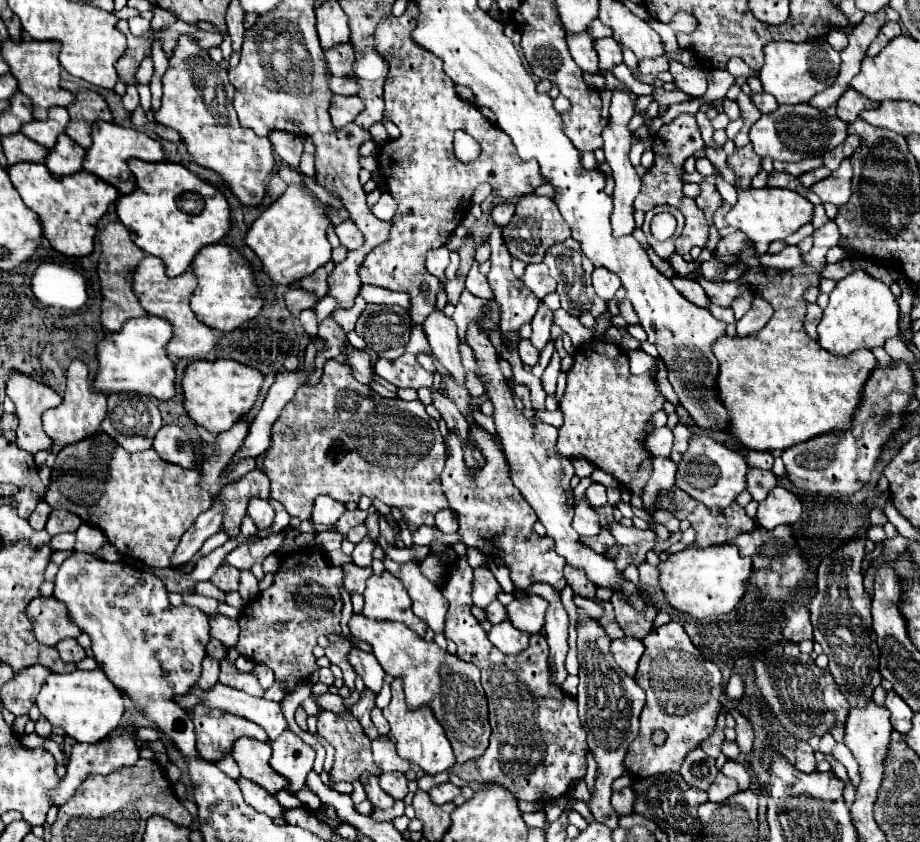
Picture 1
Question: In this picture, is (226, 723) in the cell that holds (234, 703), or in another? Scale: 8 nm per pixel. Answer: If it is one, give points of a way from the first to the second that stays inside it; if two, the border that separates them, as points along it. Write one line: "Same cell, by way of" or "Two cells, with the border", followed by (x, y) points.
Two cells, with the border (191, 712), (198, 705), (203, 705), (210, 709), (219, 709), (235, 716), (247, 718), (251, 722), (256, 722), (266, 732)

